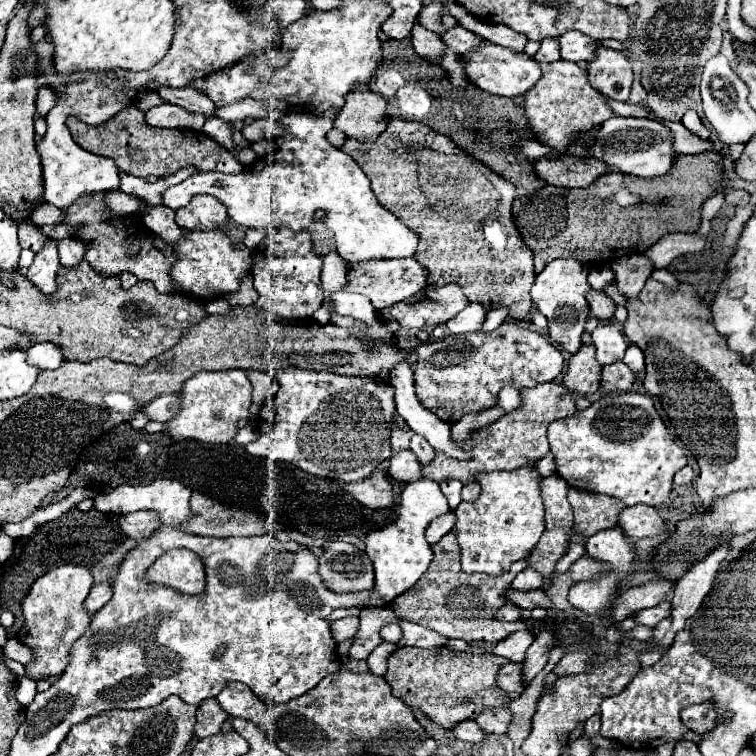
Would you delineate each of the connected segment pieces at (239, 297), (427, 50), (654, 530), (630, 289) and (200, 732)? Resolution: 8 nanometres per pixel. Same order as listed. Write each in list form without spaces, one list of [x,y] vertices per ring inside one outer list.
[[[247,275],[243,277],[243,283],[239,287],[239,291],[235,295],[225,295],[225,299],[235,307],[235,305],[241,305],[241,307],[249,307],[249,305],[255,305],[257,301],[257,291],[253,287],[253,277]]]
[[[417,23],[417,25],[413,27],[411,39],[413,39],[415,51],[417,51],[423,59],[427,59],[427,61],[431,61],[431,63],[435,63],[435,65],[441,61],[443,51],[445,51],[445,45],[443,45],[443,41],[441,41],[441,37],[439,37],[437,33],[427,31],[427,29],[423,29],[423,27]]]
[[[633,505],[633,507],[625,507],[619,513],[619,527],[627,537],[641,539],[641,537],[651,537],[661,533],[665,529],[665,523],[655,507]]]
[[[629,255],[625,259],[613,261],[611,269],[615,273],[615,285],[619,287],[619,291],[627,299],[635,299],[649,279],[653,265],[649,259],[645,259],[645,255]]]
[[[205,699],[203,705],[197,709],[197,723],[195,723],[195,735],[199,739],[219,733],[221,723],[227,719],[227,713],[221,709],[221,705],[215,699]]]

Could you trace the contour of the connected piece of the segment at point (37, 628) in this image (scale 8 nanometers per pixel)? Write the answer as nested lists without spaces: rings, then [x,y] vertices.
[[[83,565],[53,567],[31,585],[29,593],[21,601],[23,627],[17,633],[17,639],[33,651],[33,659],[25,667],[25,675],[29,679],[39,681],[39,677],[63,673],[71,645],[91,623],[91,617],[87,615],[87,611],[83,611],[83,599],[89,595],[91,585],[93,577]]]

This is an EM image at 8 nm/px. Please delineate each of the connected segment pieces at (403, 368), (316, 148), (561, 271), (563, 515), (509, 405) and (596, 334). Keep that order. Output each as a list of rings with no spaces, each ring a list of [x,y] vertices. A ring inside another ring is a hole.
[[[399,363],[391,371],[391,385],[395,387],[397,413],[407,421],[409,429],[423,435],[437,451],[443,451],[449,457],[465,459],[463,451],[451,441],[451,425],[441,421],[435,413],[425,409],[415,395],[413,387],[413,371],[407,363]],[[437,417],[437,419],[435,419]]]
[[[291,111],[281,121],[287,127],[281,147],[271,155],[263,167],[249,167],[237,175],[219,171],[197,173],[183,183],[169,187],[163,193],[163,205],[179,209],[191,201],[193,195],[207,193],[227,207],[233,223],[243,227],[289,227],[291,231],[305,231],[317,209],[325,211],[325,223],[337,239],[337,253],[351,263],[365,259],[395,259],[413,257],[419,235],[399,221],[395,213],[381,207],[362,169],[343,151],[333,147],[325,133],[333,127],[333,115],[339,111],[325,111],[321,117],[311,113]]]
[[[555,259],[537,275],[531,289],[535,307],[549,319],[549,337],[569,353],[575,353],[581,347],[581,335],[589,315],[589,303],[585,299],[585,293],[591,291],[587,281],[589,271],[591,269],[577,259]]]
[[[551,475],[551,477],[541,479],[541,485],[539,487],[541,487],[541,497],[543,497],[543,505],[545,505],[545,533],[539,539],[537,547],[531,551],[531,555],[525,555],[525,561],[529,561],[529,565],[539,575],[543,575],[547,579],[547,577],[553,575],[557,561],[563,555],[567,555],[567,549],[569,549],[569,541],[567,539],[573,533],[573,511],[571,511],[571,505],[567,501],[569,485],[567,485],[565,479],[561,479],[557,475]]]
[[[503,387],[499,391],[499,401],[497,405],[507,413],[507,411],[513,411],[515,407],[519,407],[519,391],[517,389],[511,389],[511,387]]]
[[[599,325],[593,331],[593,345],[597,347],[597,361],[601,365],[611,365],[615,361],[621,361],[629,347],[623,331],[615,325]]]

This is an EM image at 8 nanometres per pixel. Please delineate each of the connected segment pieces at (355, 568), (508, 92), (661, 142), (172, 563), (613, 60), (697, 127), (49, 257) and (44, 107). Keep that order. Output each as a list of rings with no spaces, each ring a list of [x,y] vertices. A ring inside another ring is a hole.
[[[331,541],[319,557],[319,575],[335,593],[363,591],[373,587],[373,565],[365,551],[345,541]]]
[[[483,41],[477,49],[465,53],[463,61],[465,61],[465,73],[467,73],[469,83],[477,85],[481,91],[489,95],[517,97],[517,95],[523,95],[527,89],[531,89],[541,79],[541,67],[535,61],[535,57],[513,51],[503,45],[495,45],[491,41]]]
[[[625,117],[609,119],[599,127],[599,143],[603,145],[603,149],[591,149],[589,155],[601,161],[607,161],[613,171],[621,171],[629,175],[639,175],[639,177],[665,175],[675,161],[671,129],[647,117],[645,119],[625,119]]]
[[[171,549],[163,553],[143,575],[147,583],[171,587],[179,593],[205,593],[205,569],[199,555],[189,549]]]
[[[599,45],[599,59],[589,63],[587,73],[591,73],[591,83],[595,83],[595,89],[603,95],[615,101],[629,101],[633,69],[625,51],[613,51]]]
[[[687,111],[687,113],[683,115],[681,123],[683,123],[691,133],[695,133],[697,137],[709,139],[709,129],[703,125],[703,121],[701,121],[699,115],[697,115],[697,111]]]
[[[47,239],[43,249],[35,253],[33,265],[27,269],[27,279],[35,283],[45,295],[51,295],[57,289],[55,277],[57,277],[57,267],[59,267],[59,257],[57,257],[57,241]]]
[[[43,85],[41,89],[39,89],[39,95],[37,95],[37,117],[41,117],[41,115],[47,115],[49,113],[49,109],[57,103],[57,97],[59,93],[55,91],[55,89],[51,89],[49,85]]]

